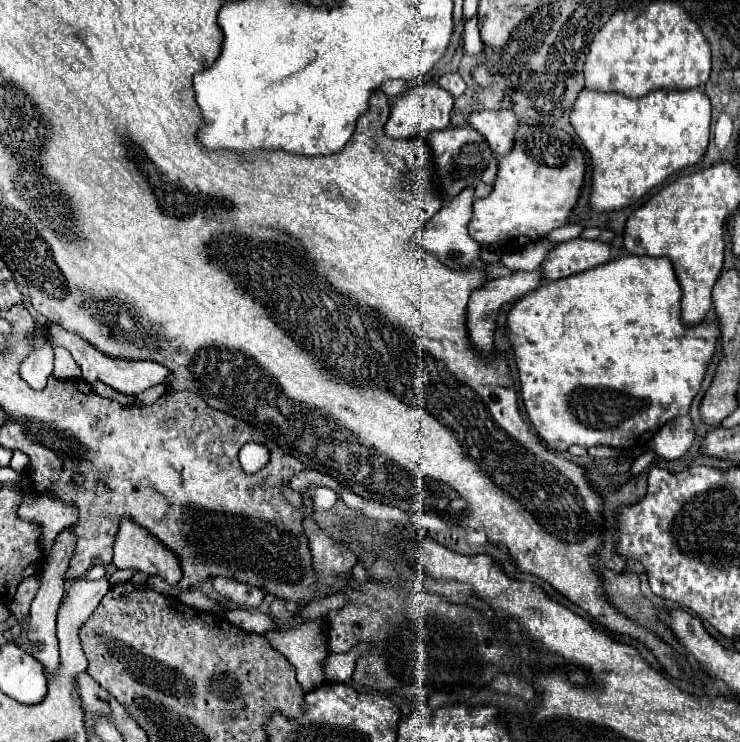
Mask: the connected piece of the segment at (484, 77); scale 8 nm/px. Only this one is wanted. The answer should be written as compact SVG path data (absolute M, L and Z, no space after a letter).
M484 61L478 63L478 65L474 67L474 71L472 71L472 79L474 79L474 83L476 83L478 87L482 87L482 89L492 87L492 83L494 83L494 75L490 73L490 69L488 69L488 65L486 65Z

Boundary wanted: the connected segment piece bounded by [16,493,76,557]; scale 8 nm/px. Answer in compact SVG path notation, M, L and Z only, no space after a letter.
M26 493L16 515L24 521L36 523L40 529L40 551L46 557L52 551L56 535L76 523L76 511L70 505L58 503L52 497L38 497Z

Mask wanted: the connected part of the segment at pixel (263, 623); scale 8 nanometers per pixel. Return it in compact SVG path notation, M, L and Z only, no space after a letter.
M236 609L236 611L228 611L226 619L234 627L238 627L238 629L242 629L246 633L262 633L264 635L268 629L276 627L276 623L268 615L264 615L260 611L240 611L240 609Z

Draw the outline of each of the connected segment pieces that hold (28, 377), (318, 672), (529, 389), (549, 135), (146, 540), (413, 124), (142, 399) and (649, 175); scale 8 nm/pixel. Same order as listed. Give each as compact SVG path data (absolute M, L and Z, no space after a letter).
M46 339L42 345L34 347L28 359L20 365L22 379L36 391L44 389L48 375L52 375L52 361L54 361L54 349L50 339Z
M306 621L288 631L266 633L272 647L294 665L296 679L308 693L324 683L324 659L328 655L322 621Z
M624 255L620 259L608 261L604 265L598 265L594 269L588 269L584 273L576 273L572 277L566 279L558 279L552 281L548 285L540 285L538 289L530 291L528 295L520 297L512 309L506 315L506 337L512 349L512 357L516 361L518 367L518 377L520 377L520 387L522 387L522 401L528 413L528 419L532 423L532 427L536 429L536 433L544 439L544 443L558 451L558 453L566 453L570 445L580 445L580 447L594 447L594 445L606 445L606 447L616 447L616 449L640 449L644 447L654 433L668 421L680 417L680 415L688 415L688 407L694 399L694 395L698 393L702 379L704 379L704 371L708 367L708 361L714 353L714 345L716 345L716 337L720 335L716 325L710 323L702 323L696 327L686 327L680 321L680 285L676 281L672 263L666 257L636 257L636 255Z
M520 125L516 131L514 147L508 155L498 161L498 175L492 185L490 195L484 199L476 199L472 207L472 219L468 233L470 237L480 243L480 247L492 247L496 251L516 251L540 237L546 237L552 229L566 225L568 213L574 209L582 181L586 173L586 161L582 151L576 147L572 137L556 127L544 125Z
M124 519L114 541L114 567L140 571L146 575L158 575L170 585L176 585L182 577L178 559L164 545L142 529L140 525Z
M424 83L420 87L414 87L406 95L402 95L400 101L396 101L396 105L392 107L384 133L392 139L414 139L420 137L424 131L442 131L450 125L452 105L454 99L450 97L450 93L446 93L434 83Z
M158 385L158 387L152 387L152 389L148 389L148 391L144 391L144 393L140 393L138 397L136 397L136 401L134 401L134 405L136 407L146 407L146 405L152 405L158 397L162 397L166 393L166 385Z
M582 89L570 113L570 123L592 163L592 193L588 205L596 213L612 213L630 207L672 173L692 167L704 157L710 139L710 101L702 89L652 91L652 95L644 99L626 99L616 93Z

